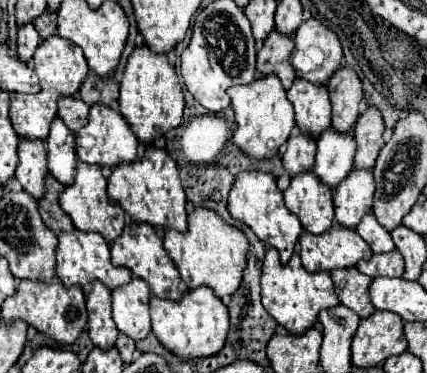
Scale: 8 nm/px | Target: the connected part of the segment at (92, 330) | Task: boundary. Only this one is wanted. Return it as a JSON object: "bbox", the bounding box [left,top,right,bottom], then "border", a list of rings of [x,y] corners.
{"bbox":[87,283,117,349],"border":[[[93,283],[87,295],[87,311],[89,311],[89,337],[95,347],[109,349],[115,347],[117,327],[111,319],[111,291],[103,283]]]}

